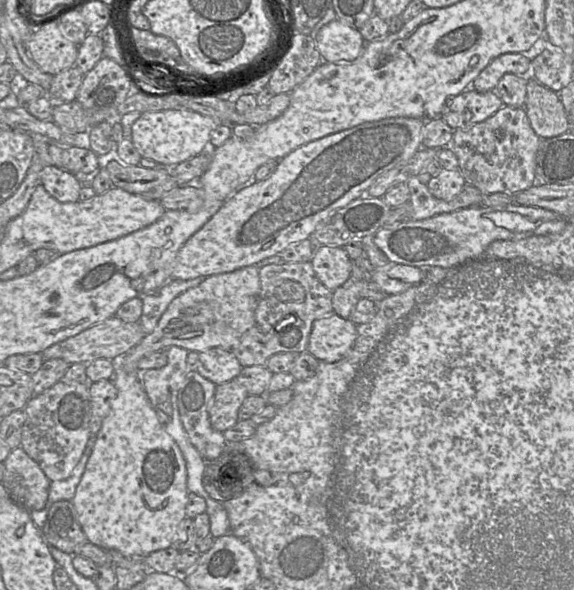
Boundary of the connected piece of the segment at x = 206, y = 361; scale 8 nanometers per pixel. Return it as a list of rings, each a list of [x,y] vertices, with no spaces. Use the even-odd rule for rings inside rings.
[[[214,347],[199,353],[194,369],[216,385],[235,380],[243,366],[232,351]]]

